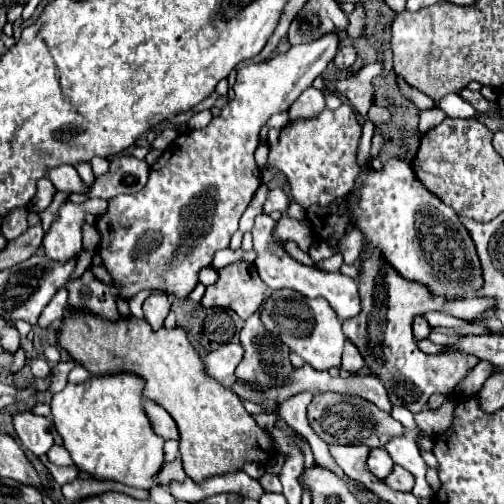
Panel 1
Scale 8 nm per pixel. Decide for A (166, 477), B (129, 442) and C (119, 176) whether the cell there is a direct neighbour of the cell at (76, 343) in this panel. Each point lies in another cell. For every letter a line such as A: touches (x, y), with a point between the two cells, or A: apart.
A: touches (183, 467)
B: touches (129, 373)
C: apart

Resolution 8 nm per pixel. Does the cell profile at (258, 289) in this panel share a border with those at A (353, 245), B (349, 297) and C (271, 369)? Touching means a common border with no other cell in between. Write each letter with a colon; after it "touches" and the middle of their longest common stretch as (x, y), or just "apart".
A: apart
B: touches (259, 276)
C: touches (254, 312)

